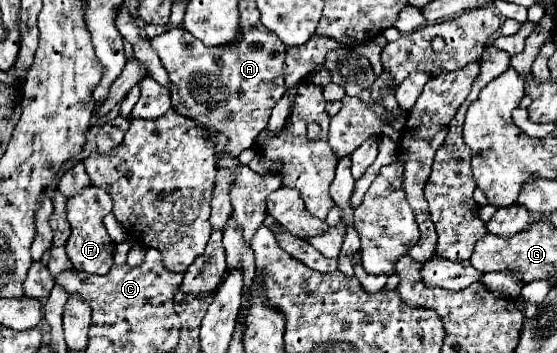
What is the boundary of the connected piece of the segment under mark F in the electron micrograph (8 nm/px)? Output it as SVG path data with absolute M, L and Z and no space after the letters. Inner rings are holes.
M85 187L81 193L73 195L67 199L67 221L71 225L71 237L65 243L67 249L67 257L73 263L75 269L85 271L85 273L93 273L93 275L105 275L109 273L111 265L113 265L113 247L111 239L105 231L103 225L103 217L107 213L111 213L113 201L109 197L109 193L105 193L105 189L101 187Z

